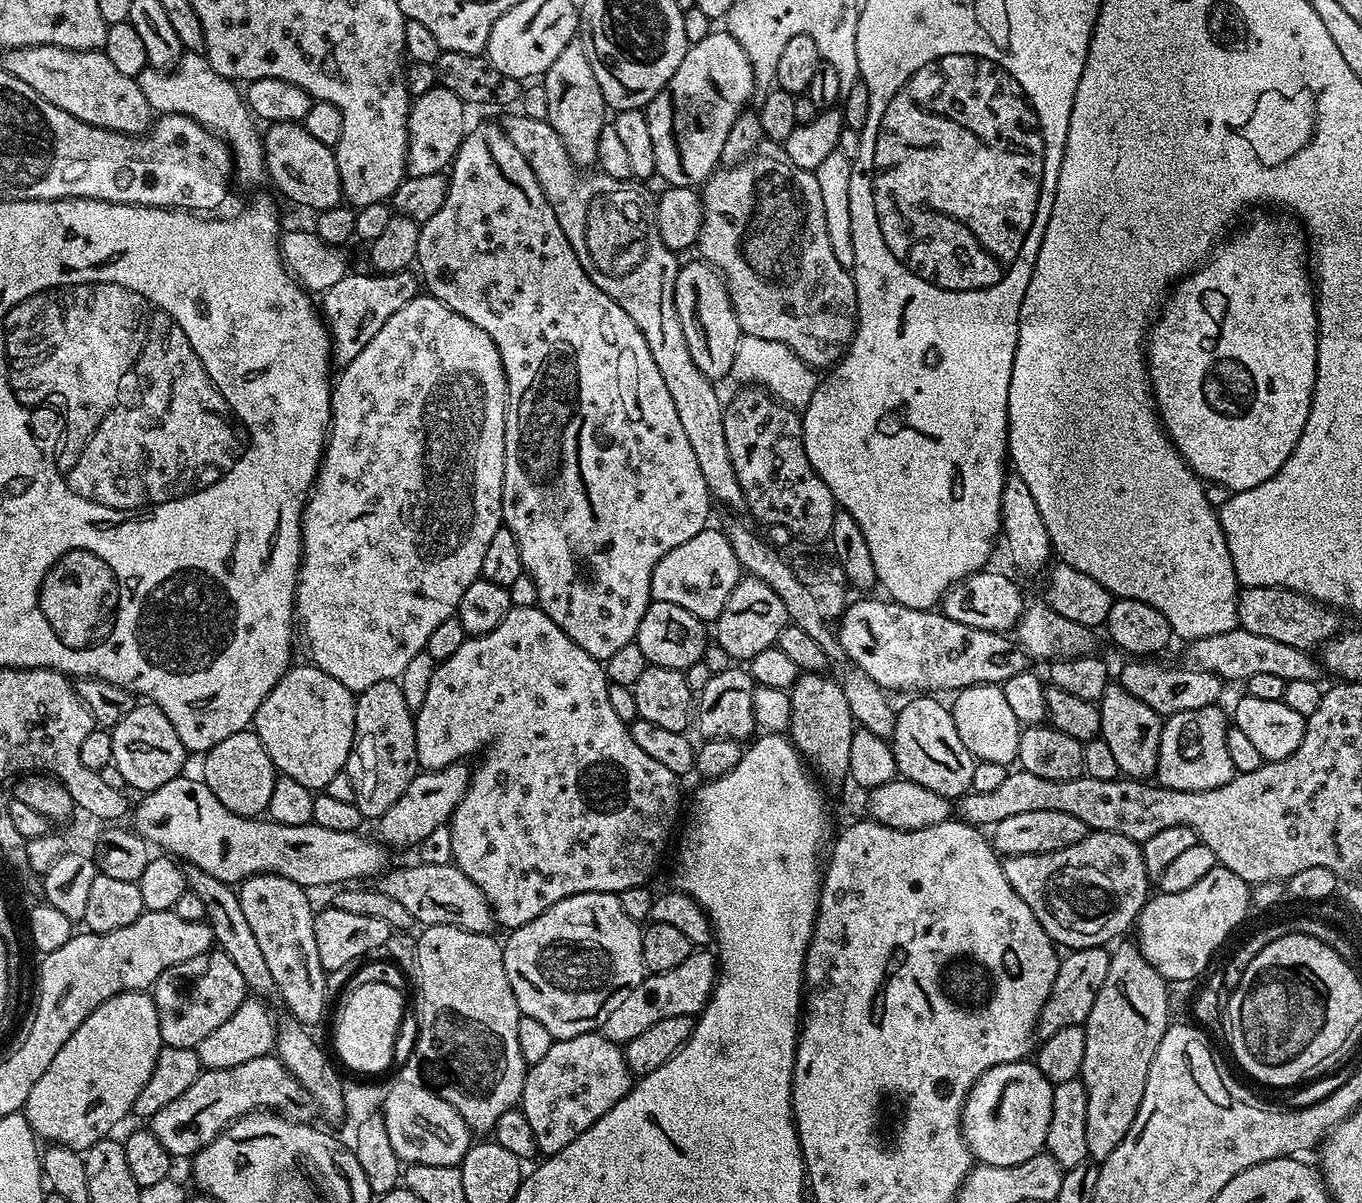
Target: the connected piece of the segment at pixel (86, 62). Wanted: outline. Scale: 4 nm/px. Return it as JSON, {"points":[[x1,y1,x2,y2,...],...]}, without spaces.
{"points":[[26,46,25,48,11,48,3,53,2,67,14,74,26,86,38,90,46,102,54,102,58,110,66,110,66,114,74,114,82,122,90,122,90,126,98,126,115,132,125,132,131,136,139,136,148,131,154,123,152,107,146,102,142,90,138,90,136,77,122,74,114,67,114,62,104,56,103,51,79,52,62,46]]}

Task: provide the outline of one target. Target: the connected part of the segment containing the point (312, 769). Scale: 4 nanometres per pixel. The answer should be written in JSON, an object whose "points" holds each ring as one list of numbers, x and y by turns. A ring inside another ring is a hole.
{"points":[[311,663,296,667,289,667,258,706,254,731,279,775,294,778,294,782,313,790,324,790,330,778,347,769,354,742,356,696,338,678,330,678]]}

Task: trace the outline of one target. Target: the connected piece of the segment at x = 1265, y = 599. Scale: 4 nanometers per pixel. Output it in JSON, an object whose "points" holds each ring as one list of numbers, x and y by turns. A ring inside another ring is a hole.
{"points":[[1241,587,1236,598,1236,609,1239,627,1250,630,1250,634,1262,634,1262,638,1274,638,1274,642,1286,642,1286,646,1305,650,1319,649,1342,628,1336,617,1339,616,1337,609,1289,588]]}

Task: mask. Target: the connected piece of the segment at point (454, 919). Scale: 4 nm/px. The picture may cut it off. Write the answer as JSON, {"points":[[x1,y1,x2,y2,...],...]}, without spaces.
{"points":[[447,863,412,864,409,868,389,867,379,877,379,891,397,900,405,910,410,910,417,925,458,926,471,932,491,933,497,927,497,922,486,894,482,894,482,890,470,878,466,878,466,874,462,874,455,863]]}

